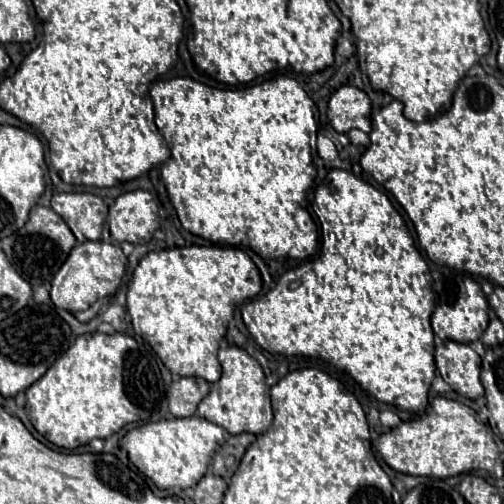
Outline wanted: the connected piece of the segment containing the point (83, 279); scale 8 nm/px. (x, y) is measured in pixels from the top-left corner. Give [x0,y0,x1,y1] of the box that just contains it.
[50,241,126,313]

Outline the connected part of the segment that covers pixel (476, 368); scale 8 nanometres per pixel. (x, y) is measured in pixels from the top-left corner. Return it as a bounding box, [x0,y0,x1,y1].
[434,341,484,399]

